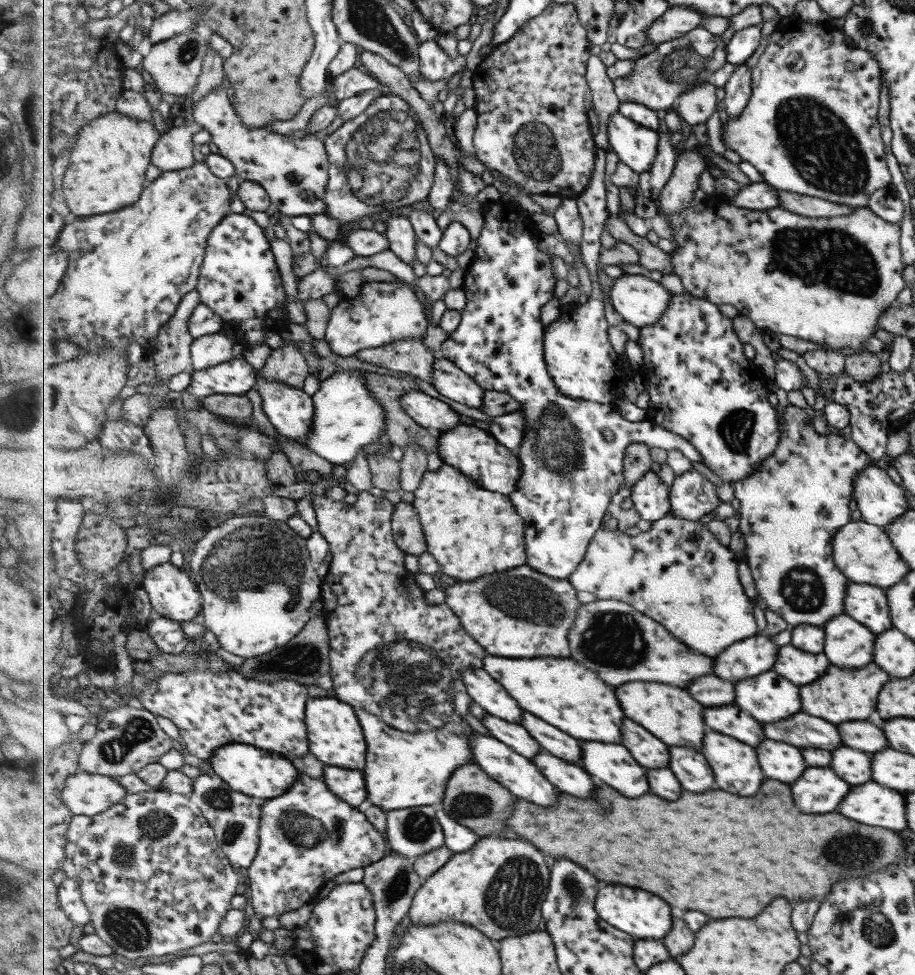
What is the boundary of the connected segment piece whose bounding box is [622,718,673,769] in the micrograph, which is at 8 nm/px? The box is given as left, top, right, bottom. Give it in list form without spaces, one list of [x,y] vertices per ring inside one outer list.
[[[625,720],[623,724],[623,742],[632,752],[641,766],[652,768],[670,768],[672,752],[669,745],[657,735],[649,732],[644,726],[633,720]]]

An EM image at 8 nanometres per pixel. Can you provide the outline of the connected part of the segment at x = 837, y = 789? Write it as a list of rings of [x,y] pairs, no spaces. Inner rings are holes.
[[[805,767],[801,778],[792,785],[793,798],[805,814],[823,814],[823,812],[836,812],[841,800],[851,792],[851,784],[841,779],[835,771],[827,767]]]

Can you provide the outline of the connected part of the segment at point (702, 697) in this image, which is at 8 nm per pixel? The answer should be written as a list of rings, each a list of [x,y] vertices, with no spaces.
[[[717,676],[697,678],[697,682],[693,682],[693,686],[687,686],[687,690],[693,694],[693,698],[703,702],[705,706],[737,705],[735,684],[731,684],[729,681],[725,682]]]

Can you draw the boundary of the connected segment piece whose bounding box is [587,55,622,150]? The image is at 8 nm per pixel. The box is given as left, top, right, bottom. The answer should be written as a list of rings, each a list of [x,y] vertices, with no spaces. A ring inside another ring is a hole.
[[[592,55],[587,62],[588,83],[594,98],[594,110],[599,115],[599,130],[595,132],[593,140],[598,150],[607,150],[608,124],[611,116],[620,110],[619,95],[614,89],[614,80],[607,76],[607,65],[600,55]]]

